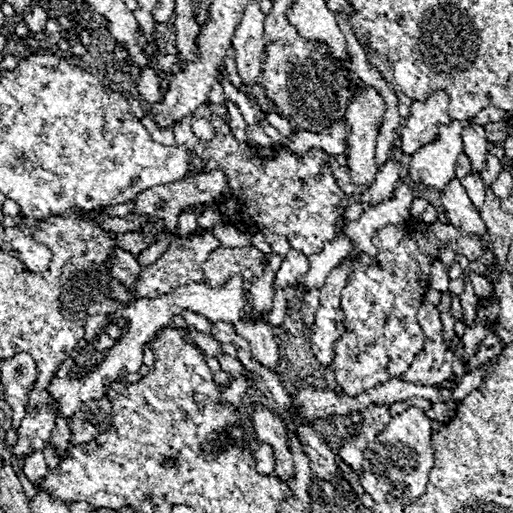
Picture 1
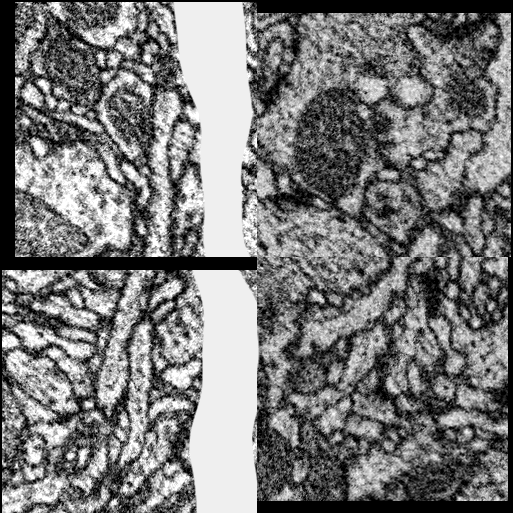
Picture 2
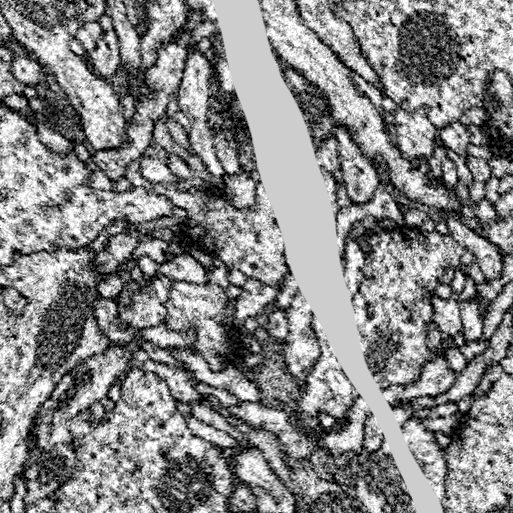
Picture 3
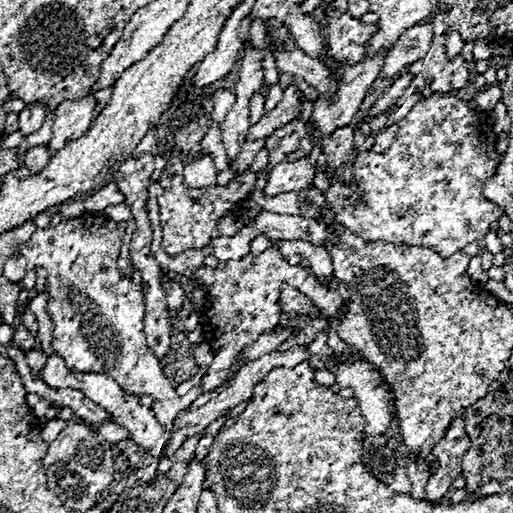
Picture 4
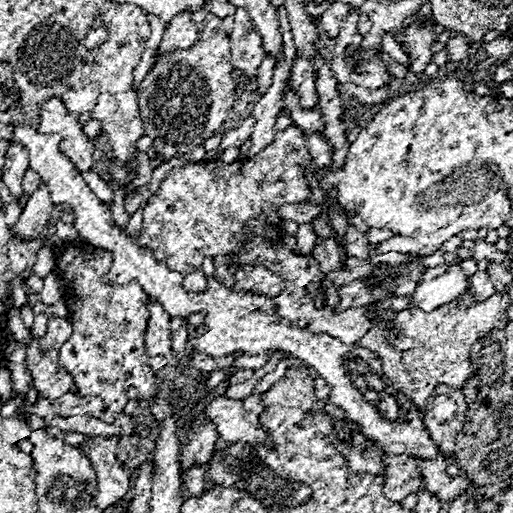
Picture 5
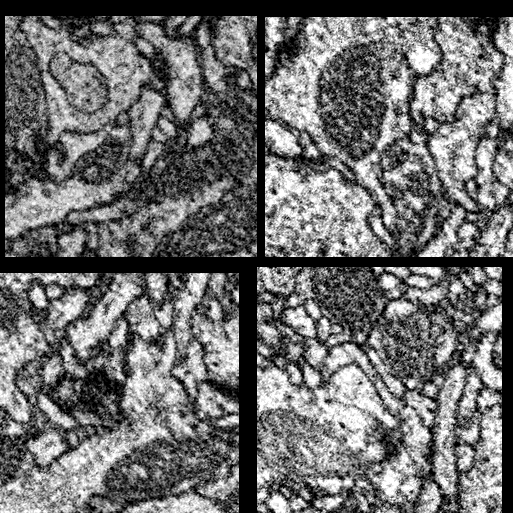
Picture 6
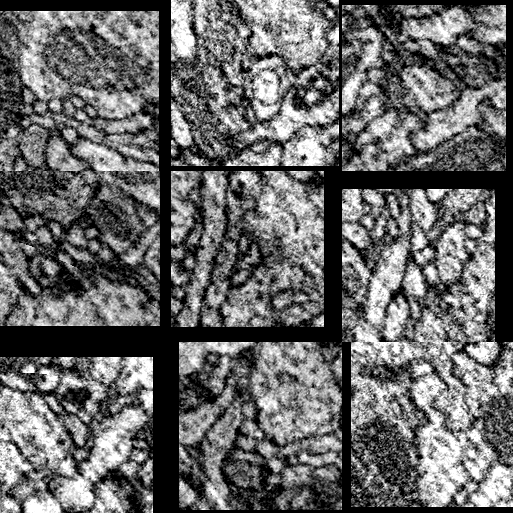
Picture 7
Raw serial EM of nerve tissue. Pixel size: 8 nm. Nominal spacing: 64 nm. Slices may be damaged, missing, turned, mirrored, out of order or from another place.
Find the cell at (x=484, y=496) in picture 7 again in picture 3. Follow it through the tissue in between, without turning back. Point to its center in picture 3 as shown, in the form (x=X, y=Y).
(x=414, y=133)

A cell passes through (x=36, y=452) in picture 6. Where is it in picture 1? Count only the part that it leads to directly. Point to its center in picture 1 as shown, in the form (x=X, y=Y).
(x=265, y=459)

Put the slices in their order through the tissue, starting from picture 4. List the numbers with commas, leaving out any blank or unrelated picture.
4, 3, 1, 5, 7, 2, 6

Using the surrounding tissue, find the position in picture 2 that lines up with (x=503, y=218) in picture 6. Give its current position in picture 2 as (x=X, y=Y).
(x=492, y=253)

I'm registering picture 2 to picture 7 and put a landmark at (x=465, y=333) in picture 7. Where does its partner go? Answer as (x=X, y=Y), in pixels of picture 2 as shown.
(x=275, y=156)

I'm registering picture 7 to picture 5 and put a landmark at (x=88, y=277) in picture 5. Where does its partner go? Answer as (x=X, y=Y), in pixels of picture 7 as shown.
(x=117, y=503)

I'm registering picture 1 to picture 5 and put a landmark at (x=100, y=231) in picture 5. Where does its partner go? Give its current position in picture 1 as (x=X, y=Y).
(x=389, y=215)

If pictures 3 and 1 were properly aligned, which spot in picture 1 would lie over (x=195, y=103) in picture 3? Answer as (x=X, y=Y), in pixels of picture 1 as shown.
(x=249, y=67)

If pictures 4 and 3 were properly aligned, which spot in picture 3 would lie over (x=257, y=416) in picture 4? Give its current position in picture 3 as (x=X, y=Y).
(x=174, y=425)

